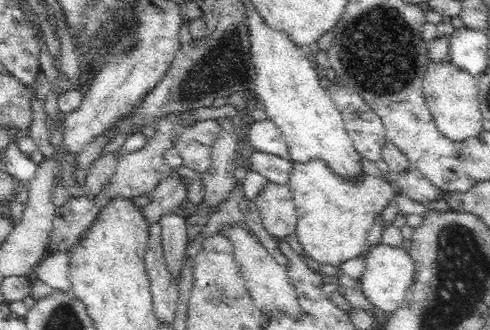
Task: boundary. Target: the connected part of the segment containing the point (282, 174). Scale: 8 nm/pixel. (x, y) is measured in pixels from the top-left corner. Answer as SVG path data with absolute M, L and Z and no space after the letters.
M253 151L250 164L250 170L261 173L268 182L288 185L295 162L288 157Z

